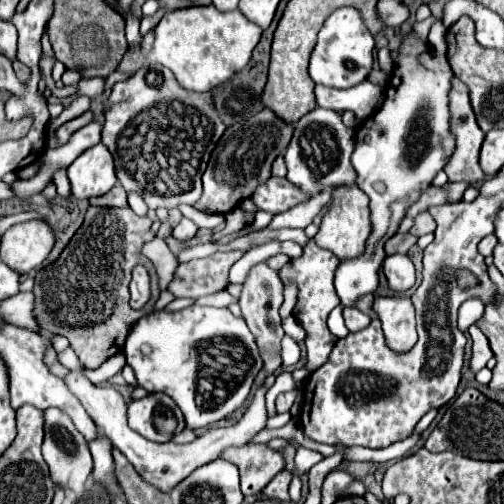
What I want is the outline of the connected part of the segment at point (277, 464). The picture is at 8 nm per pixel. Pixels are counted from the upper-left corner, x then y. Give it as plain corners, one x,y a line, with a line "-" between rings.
266,444
228,448
224,450
222,458
238,466
244,496
254,496
262,492
264,486
286,466
282,452
272,450

